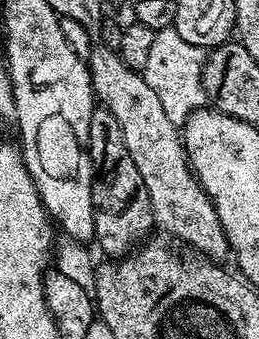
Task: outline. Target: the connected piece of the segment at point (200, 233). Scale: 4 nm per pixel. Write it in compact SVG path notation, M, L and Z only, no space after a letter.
M103 43L93 44L87 64L94 98L109 109L115 119L119 119L127 151L131 151L131 159L135 159L135 167L139 167L139 175L143 175L143 183L147 183L156 228L166 229L175 240L182 241L185 247L209 260L224 262L230 247L223 223L219 223L213 201L197 182L193 166L185 154L185 142L179 126L168 119L159 95L148 86L144 75L127 67L127 63L121 61L120 53Z

